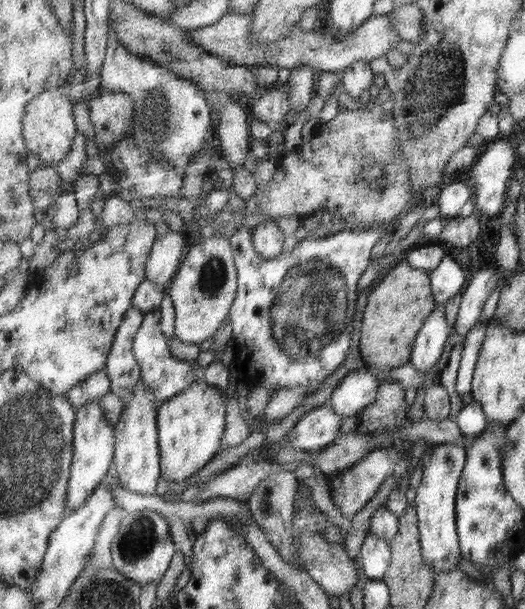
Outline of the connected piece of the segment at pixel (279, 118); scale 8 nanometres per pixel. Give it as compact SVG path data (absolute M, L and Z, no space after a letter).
M279 83L270 86L270 92L266 91L259 97L248 102L249 109L254 118L264 123L273 123L276 126L284 125L287 115L291 112L291 101L285 85Z

